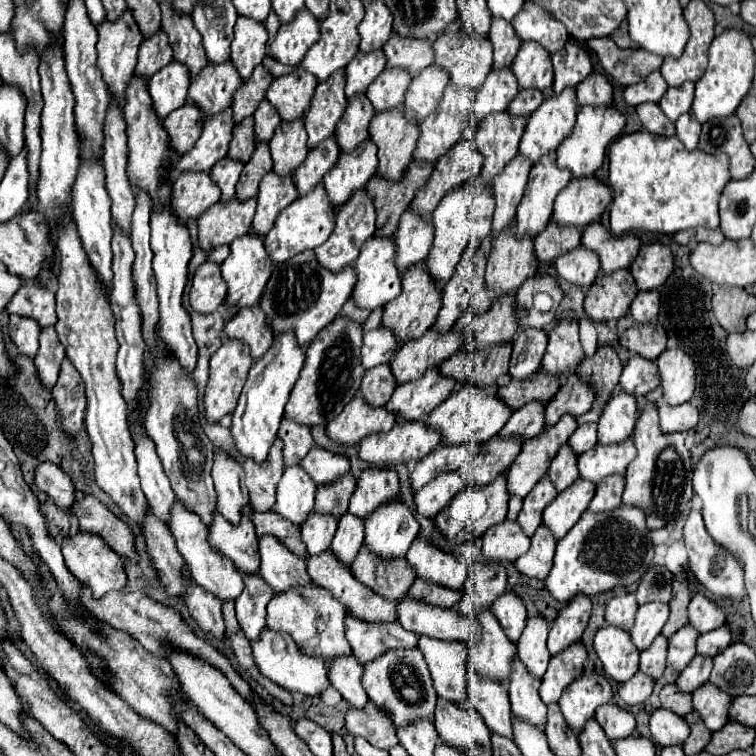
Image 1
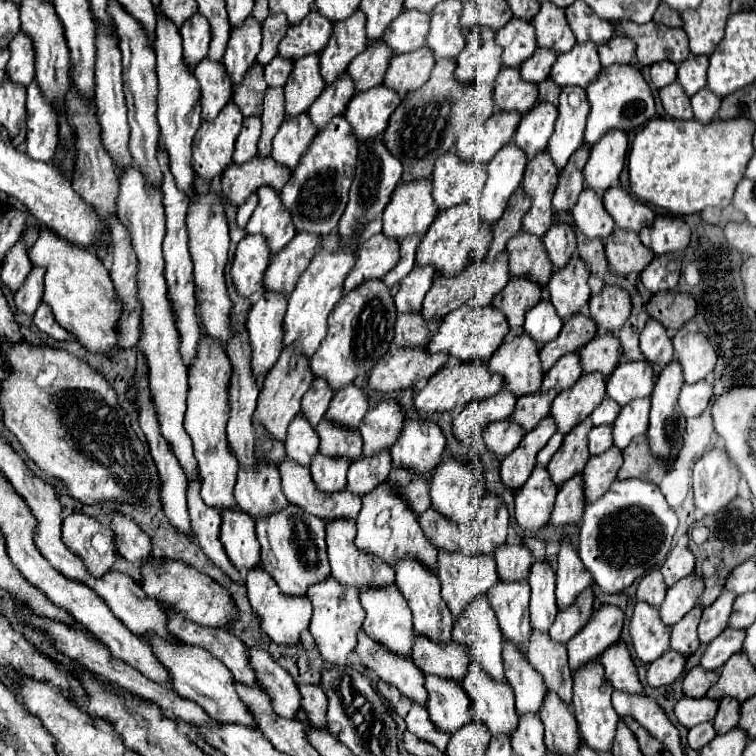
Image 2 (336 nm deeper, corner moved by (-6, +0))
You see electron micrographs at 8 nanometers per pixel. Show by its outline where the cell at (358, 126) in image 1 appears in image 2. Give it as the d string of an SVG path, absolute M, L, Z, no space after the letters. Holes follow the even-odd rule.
M379 39L377 43L369 43L365 51L361 51L351 61L351 67L347 67L347 71L353 77L357 91L371 89L383 83L383 75L389 67L391 53L393 53L391 47L383 39Z

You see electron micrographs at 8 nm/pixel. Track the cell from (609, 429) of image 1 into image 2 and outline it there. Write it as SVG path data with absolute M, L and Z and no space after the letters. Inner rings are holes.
M647 361L619 363L607 379L607 395L621 407L631 399L649 397L653 391L653 367Z

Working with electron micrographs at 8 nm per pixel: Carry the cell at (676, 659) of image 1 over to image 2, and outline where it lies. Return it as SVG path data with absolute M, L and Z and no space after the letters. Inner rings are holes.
M723 591L723 595L709 607L705 607L701 623L699 623L699 639L701 643L711 643L725 627L729 621L729 615L733 611L733 601L735 601L733 591Z

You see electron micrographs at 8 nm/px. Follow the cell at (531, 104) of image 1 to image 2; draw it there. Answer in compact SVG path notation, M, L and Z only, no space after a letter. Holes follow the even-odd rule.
M537 47L537 51L531 55L531 59L527 59L519 67L523 79L531 81L531 83L541 83L543 79L547 79L549 71L551 71L551 67L555 63L555 57L557 57L557 53L553 49Z

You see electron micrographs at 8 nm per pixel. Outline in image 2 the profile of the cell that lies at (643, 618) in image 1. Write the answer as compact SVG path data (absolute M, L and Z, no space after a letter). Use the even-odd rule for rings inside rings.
M695 571L675 581L667 589L667 597L661 605L661 619L667 625L675 625L695 607L697 597L701 597L701 593L703 593L703 579Z

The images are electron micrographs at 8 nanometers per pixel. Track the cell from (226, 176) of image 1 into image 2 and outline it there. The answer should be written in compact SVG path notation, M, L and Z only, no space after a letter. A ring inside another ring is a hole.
M259 115L245 117L241 135L237 137L237 143L235 143L235 153L233 153L235 163L245 163L257 155L257 141L261 135L261 127L263 125Z

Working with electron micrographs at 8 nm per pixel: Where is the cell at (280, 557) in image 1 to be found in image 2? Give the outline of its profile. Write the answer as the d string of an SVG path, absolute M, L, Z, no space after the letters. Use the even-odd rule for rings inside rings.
M271 461L257 463L255 467L239 467L233 493L239 509L253 515L253 519L281 511L289 503L281 491L279 471Z

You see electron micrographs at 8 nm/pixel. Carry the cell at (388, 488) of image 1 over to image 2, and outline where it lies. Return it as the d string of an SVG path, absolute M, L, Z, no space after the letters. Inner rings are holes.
M395 399L381 401L373 409L369 409L363 417L363 423L359 425L363 437L363 453L375 455L375 451L391 449L391 445L399 437L403 419L405 411Z

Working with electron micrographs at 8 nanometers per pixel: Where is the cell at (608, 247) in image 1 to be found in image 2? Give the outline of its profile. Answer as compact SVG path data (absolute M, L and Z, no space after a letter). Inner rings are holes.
M609 187L603 195L603 203L619 229L639 231L655 219L655 211L627 193L623 187Z

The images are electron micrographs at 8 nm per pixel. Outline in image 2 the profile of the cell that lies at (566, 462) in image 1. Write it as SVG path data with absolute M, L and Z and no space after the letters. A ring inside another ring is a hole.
M613 425L593 427L593 431L589 433L589 453L599 455L609 447L613 447Z

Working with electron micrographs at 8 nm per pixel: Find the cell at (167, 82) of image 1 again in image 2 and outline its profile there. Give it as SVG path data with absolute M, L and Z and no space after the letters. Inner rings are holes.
M195 13L181 25L181 37L183 37L183 57L187 65L195 67L209 53L211 43L209 21L203 19L201 13Z

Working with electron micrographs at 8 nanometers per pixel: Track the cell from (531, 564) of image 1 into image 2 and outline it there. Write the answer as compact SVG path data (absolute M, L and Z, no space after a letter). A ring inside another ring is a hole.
M577 473L559 487L555 509L553 509L549 521L553 525L579 523L583 517L585 505L587 505L587 501L583 495L583 479L581 479L581 473Z

